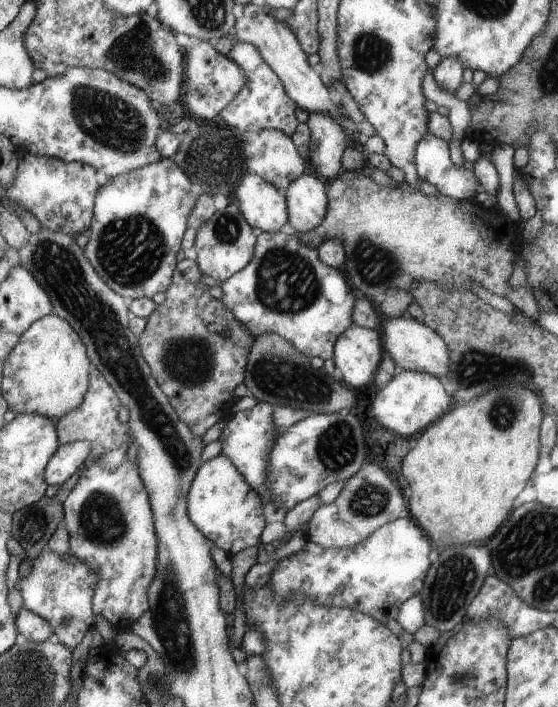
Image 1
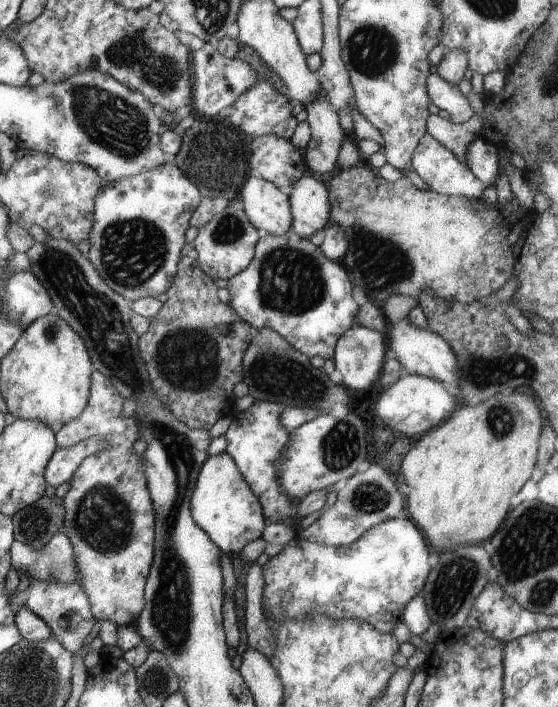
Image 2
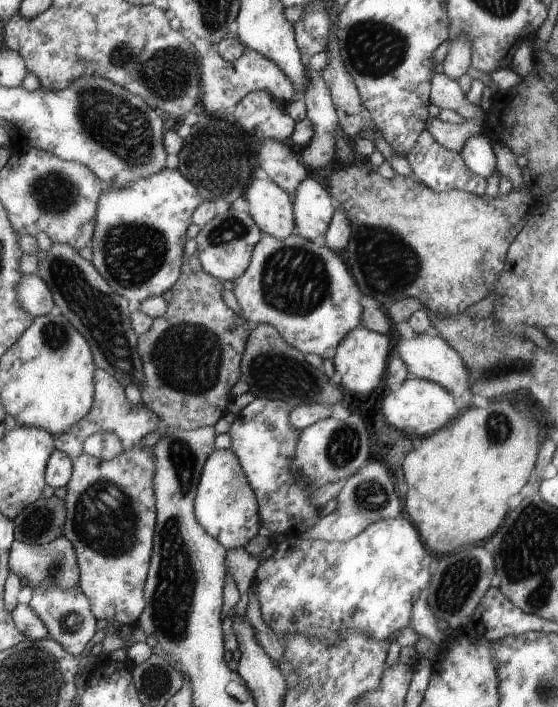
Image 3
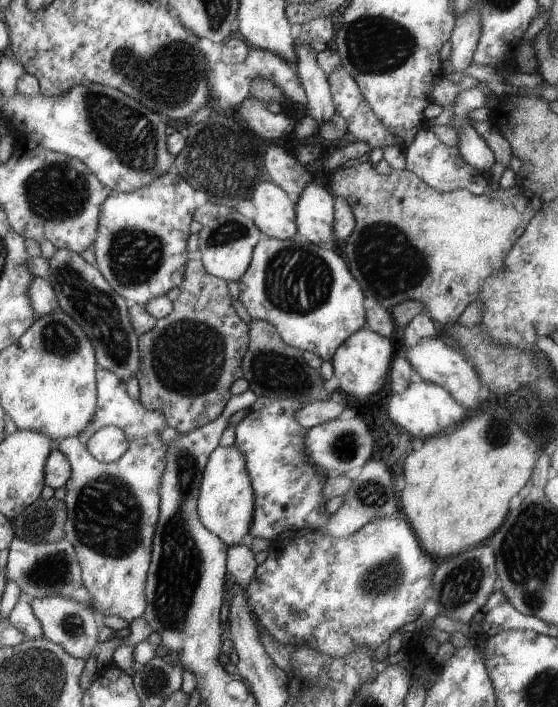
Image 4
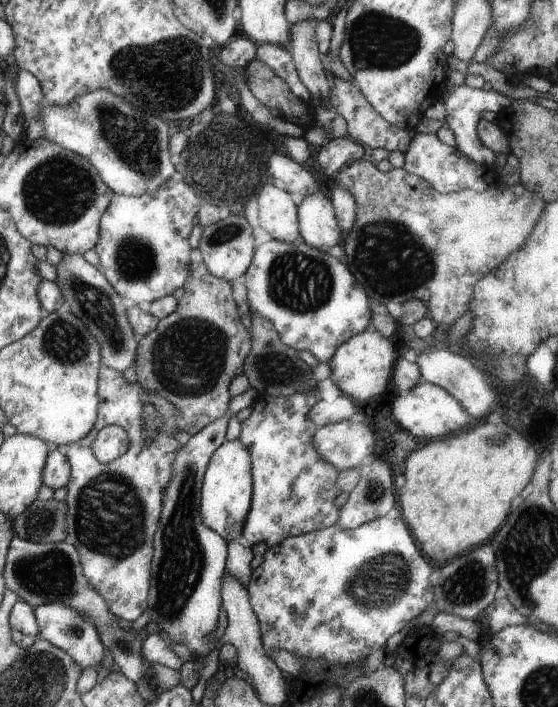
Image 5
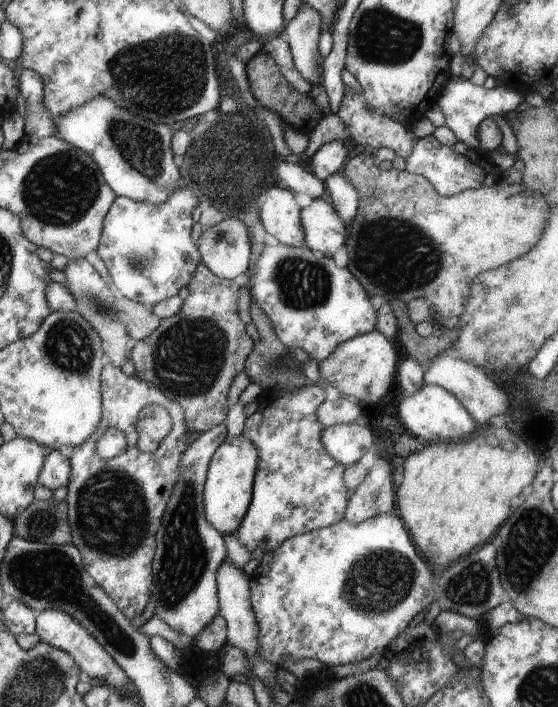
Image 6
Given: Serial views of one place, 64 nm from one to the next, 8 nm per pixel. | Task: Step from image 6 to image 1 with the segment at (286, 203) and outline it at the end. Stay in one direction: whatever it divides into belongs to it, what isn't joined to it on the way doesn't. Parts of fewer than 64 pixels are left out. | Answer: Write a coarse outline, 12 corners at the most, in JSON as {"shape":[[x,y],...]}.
{"shape":[[242,173],[232,197],[253,228],[286,224],[284,196]]}

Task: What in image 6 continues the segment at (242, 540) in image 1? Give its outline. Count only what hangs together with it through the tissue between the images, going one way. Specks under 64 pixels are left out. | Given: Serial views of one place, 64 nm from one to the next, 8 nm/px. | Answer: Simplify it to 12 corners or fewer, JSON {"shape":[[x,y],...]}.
{"shape":[[226,436],[209,464],[205,518],[236,536],[252,503],[258,450]]}

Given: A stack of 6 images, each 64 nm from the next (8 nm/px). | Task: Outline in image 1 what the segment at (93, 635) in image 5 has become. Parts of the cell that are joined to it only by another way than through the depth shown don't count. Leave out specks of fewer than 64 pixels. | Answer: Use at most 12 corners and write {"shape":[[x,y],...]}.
{"shape":[[44,548],[18,583],[21,608],[72,651],[95,625],[100,574]]}

